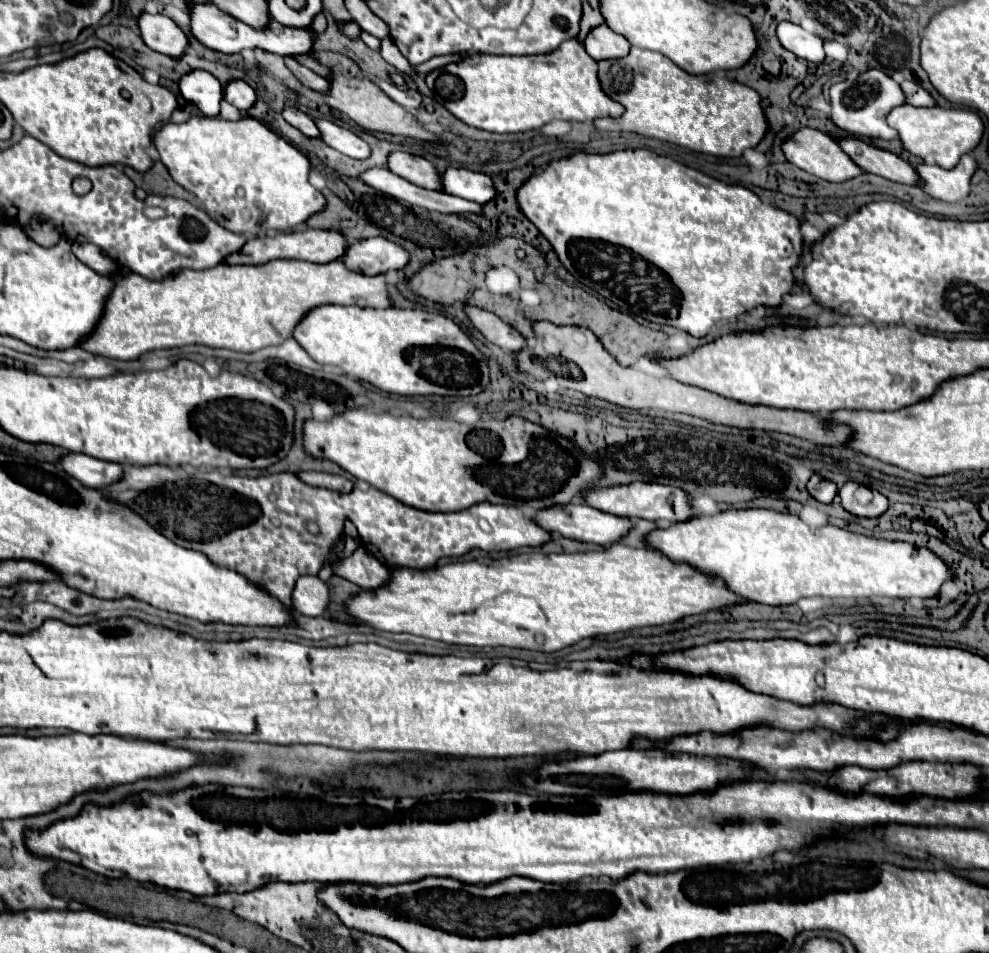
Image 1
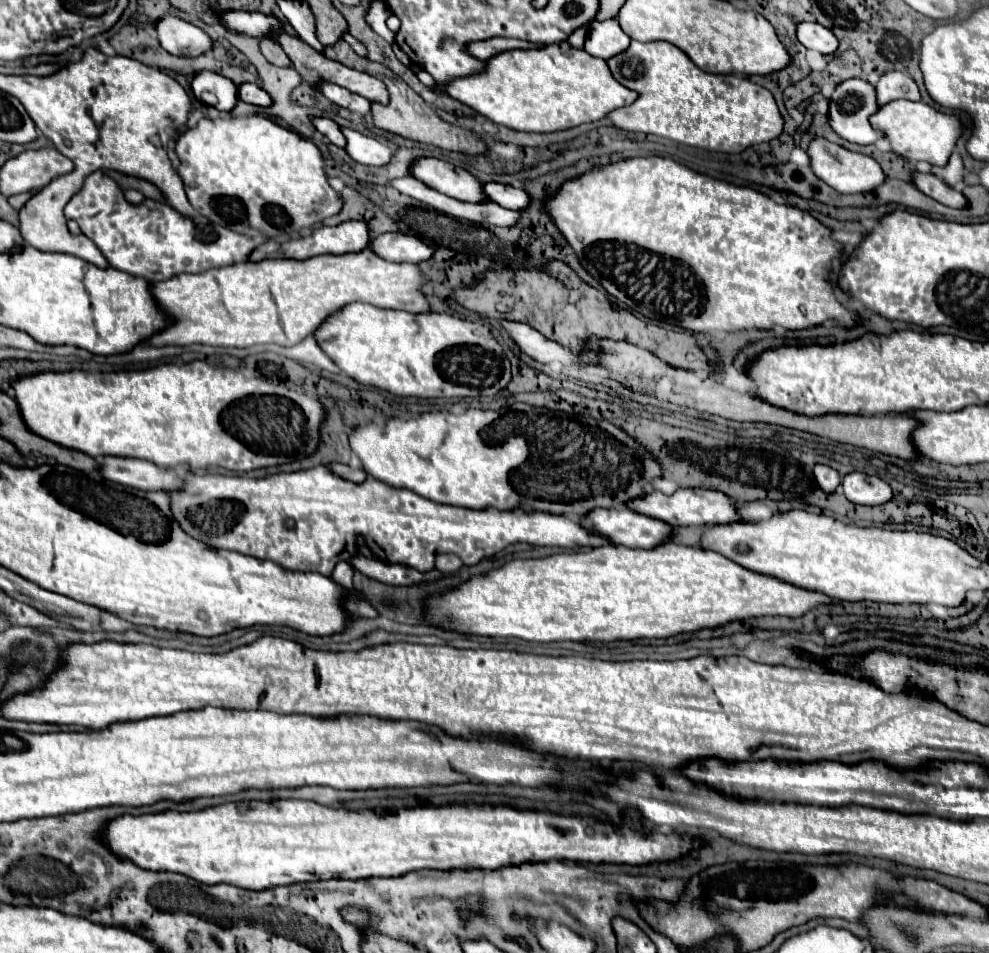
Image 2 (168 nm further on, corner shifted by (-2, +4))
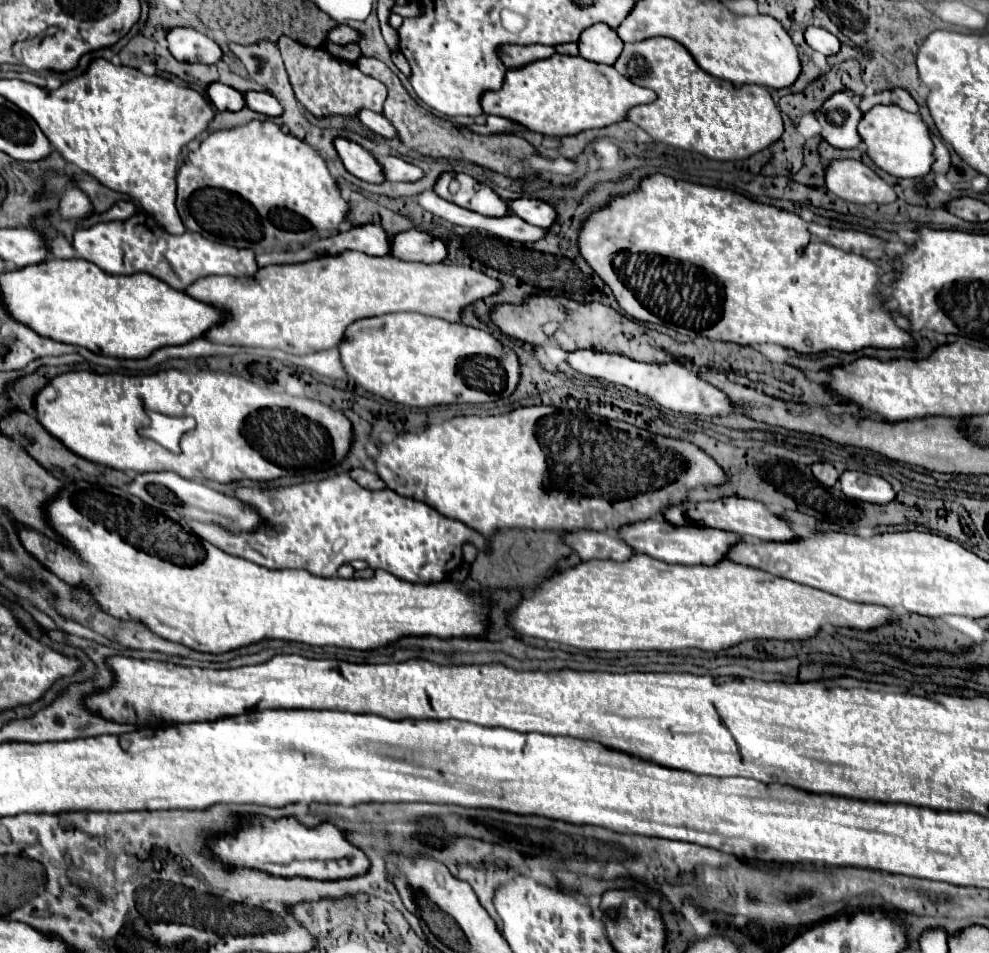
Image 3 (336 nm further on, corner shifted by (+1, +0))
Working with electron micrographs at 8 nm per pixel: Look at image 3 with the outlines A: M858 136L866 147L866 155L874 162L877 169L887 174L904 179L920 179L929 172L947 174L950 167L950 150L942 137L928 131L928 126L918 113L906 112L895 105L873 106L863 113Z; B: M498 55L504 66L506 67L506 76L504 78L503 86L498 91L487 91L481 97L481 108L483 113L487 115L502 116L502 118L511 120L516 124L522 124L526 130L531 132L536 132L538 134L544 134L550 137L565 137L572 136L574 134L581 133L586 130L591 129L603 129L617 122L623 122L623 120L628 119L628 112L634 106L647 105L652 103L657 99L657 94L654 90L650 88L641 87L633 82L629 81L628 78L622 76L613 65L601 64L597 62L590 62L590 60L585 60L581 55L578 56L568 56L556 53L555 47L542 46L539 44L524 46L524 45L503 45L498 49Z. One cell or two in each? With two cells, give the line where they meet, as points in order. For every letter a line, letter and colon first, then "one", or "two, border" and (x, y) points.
A: two, border (930, 133), (929, 136), (933, 144), (932, 171)
B: two, border (556, 53), (531, 61), (521, 67), (507, 70)

